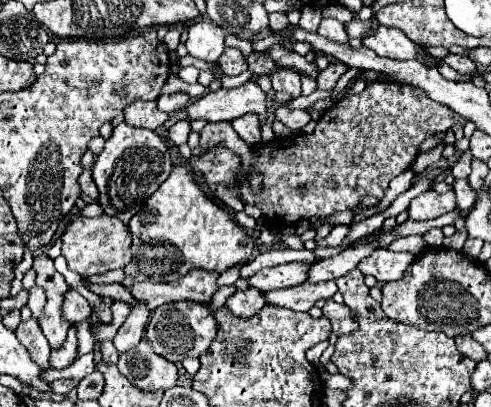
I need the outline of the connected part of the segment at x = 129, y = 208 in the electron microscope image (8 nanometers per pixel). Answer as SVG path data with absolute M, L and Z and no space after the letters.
M126 122L118 124L112 136L106 140L104 150L96 156L92 178L100 190L98 202L104 206L104 214L116 216L128 224L128 220L140 210L150 194L170 176L172 162L168 146L154 130L134 128Z

